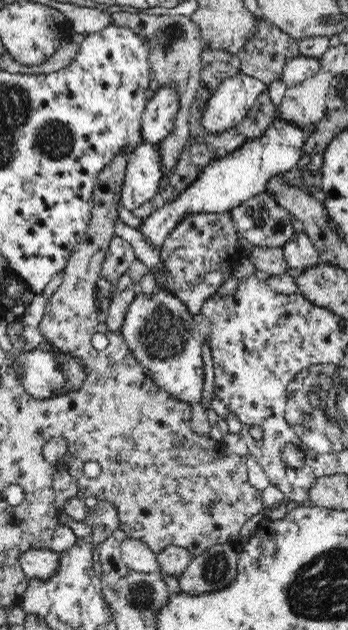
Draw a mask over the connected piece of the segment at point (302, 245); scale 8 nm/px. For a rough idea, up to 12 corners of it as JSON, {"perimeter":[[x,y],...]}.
{"perimeter":[[305,232],[282,246],[288,266],[305,272],[321,264]]}

